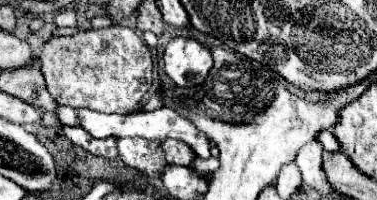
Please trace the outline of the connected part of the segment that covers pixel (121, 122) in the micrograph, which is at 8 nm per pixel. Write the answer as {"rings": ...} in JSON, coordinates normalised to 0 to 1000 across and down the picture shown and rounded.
{"rings":[[[419,540],[408,560],[355,560],[355,570],[265,570],[265,560],[244,560],[244,550],[207,550],[207,590],[212,590],[212,630],[239,660],[249,690],[286,690],[286,680],[313,680],[313,690],[382,690],[382,700],[435,700],[435,690],[467,690],[493,710],[536,800],[557,790],[557,710],[546,700],[546,680],[536,680],[536,660],[525,660],[504,610],[493,610],[493,590],[483,590],[477,570],[467,570],[451,540]]]}

